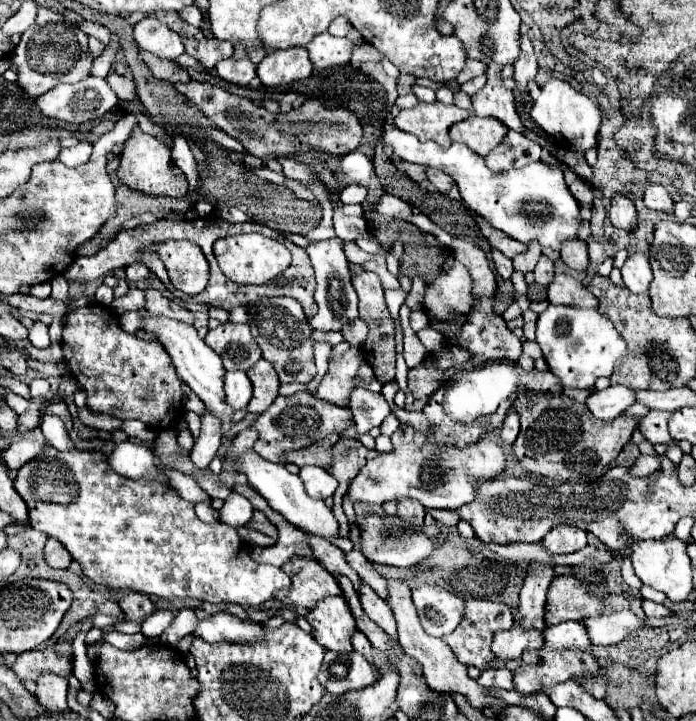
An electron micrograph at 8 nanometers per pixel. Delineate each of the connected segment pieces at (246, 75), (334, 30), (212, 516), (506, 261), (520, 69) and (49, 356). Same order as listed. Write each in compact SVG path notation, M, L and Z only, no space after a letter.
M249 58L223 60L215 66L215 70L225 82L231 82L231 84L237 84L237 86L243 86L243 88L253 86L255 82L251 82L251 80L257 76L255 74L255 64Z
M339 16L331 22L328 32L333 36L345 37L351 28L352 25L348 20L343 16Z
M197 502L197 504L195 504L195 510L197 510L197 516L199 516L203 522L221 522L219 512L211 506L211 502Z
M497 250L491 252L491 258L493 258L493 262L495 262L495 270L499 272L499 276L501 276L503 280L509 280L511 274L513 274L513 262L511 262L511 258L505 258L505 256L503 256L501 252L497 252Z
M521 36L521 54L513 66L515 66L515 72L513 72L515 92L525 92L527 84L537 74L537 58L533 54L533 44L527 36Z
M17 342L15 346L21 346L21 348L29 350L29 354L31 354L33 358L41 360L41 362L61 362L61 356L63 356L63 352L61 352L61 346L59 346L59 344L53 344L53 346L43 348L43 350L33 348L31 344L21 344L21 342Z

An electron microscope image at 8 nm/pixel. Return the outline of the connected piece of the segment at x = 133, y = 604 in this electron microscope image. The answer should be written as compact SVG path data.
M131 592L131 594L125 594L123 600L119 602L121 610L125 612L125 618L131 620L131 622L143 622L147 616L153 614L153 602L143 596L143 594L137 594L137 592Z

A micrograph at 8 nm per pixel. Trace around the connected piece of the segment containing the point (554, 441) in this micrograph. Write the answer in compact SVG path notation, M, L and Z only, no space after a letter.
M521 390L513 402L513 408L521 418L521 432L513 442L513 456L527 472L559 482L579 480L587 476L599 478L605 474L637 426L637 420L627 416L617 416L607 422L597 420L585 406L565 394Z

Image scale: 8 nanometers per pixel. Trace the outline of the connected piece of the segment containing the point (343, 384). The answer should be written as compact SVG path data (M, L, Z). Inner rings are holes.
M349 350L347 354L337 358L329 358L329 372L313 392L315 398L325 400L329 404L337 406L349 406L349 396L353 392L353 376L349 370L357 370L361 366L363 358L359 350Z

